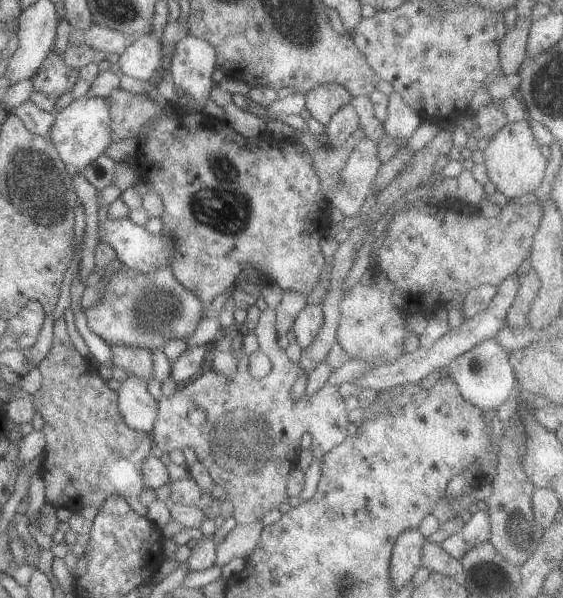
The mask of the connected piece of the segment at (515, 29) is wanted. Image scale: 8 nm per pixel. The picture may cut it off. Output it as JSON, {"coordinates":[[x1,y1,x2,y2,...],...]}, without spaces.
{"coordinates":[[517,16,511,29,506,29,505,35,498,43,498,64,503,74,517,74,526,48,528,29,532,22,531,16]]}

